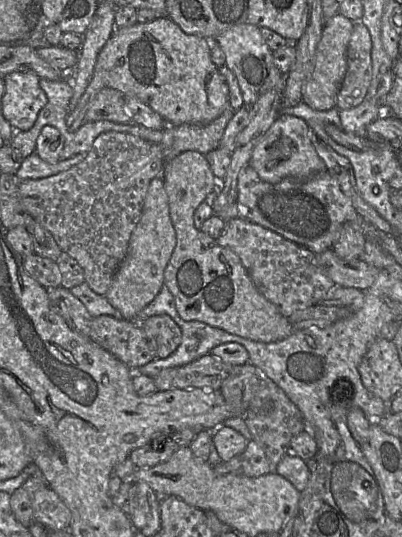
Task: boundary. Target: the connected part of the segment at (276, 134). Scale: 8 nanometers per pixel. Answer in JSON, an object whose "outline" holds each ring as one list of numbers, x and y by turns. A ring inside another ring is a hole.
{"outline":[[292,115,277,117,254,147,249,165,257,172,260,179,272,184,286,178,307,179,317,173,327,171,324,161,310,139,310,127,307,122]]}

